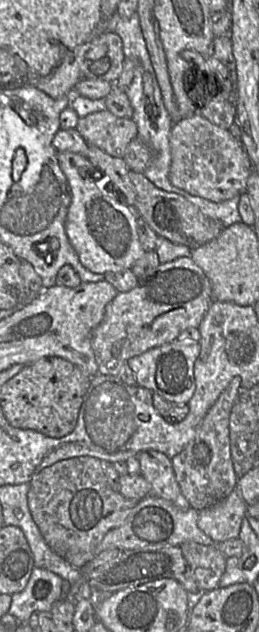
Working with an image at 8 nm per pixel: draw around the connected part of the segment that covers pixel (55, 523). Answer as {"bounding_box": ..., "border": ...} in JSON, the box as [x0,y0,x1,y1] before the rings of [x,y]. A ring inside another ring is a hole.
{"bounding_box":[28,456,139,556],"border":[[[80,456],[61,460],[35,474],[28,483],[28,508],[47,545],[57,555],[63,556],[67,549],[78,548],[92,551],[104,536],[125,523],[139,501],[124,497],[110,488],[102,461],[91,456]]]}

